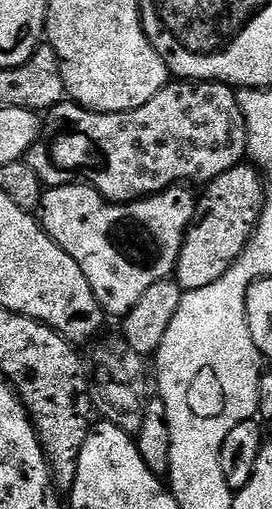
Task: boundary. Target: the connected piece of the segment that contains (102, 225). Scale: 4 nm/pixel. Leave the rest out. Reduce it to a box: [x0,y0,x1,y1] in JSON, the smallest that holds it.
[38,181,197,317]

